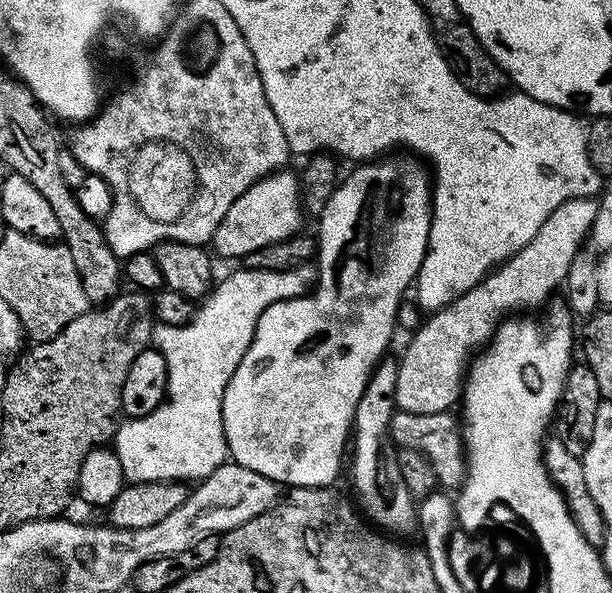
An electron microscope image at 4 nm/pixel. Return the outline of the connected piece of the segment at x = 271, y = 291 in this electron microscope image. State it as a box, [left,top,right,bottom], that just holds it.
[114,263,317,483]

